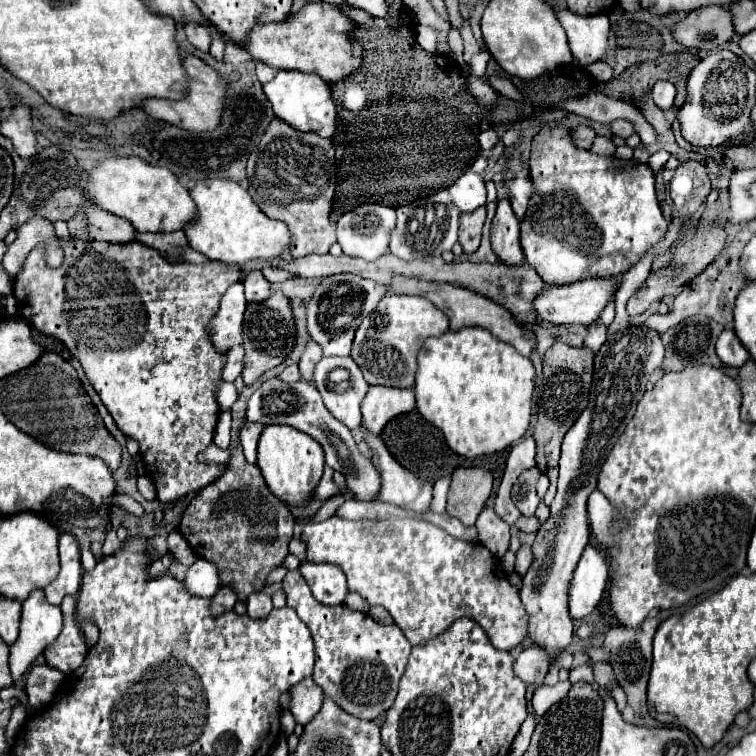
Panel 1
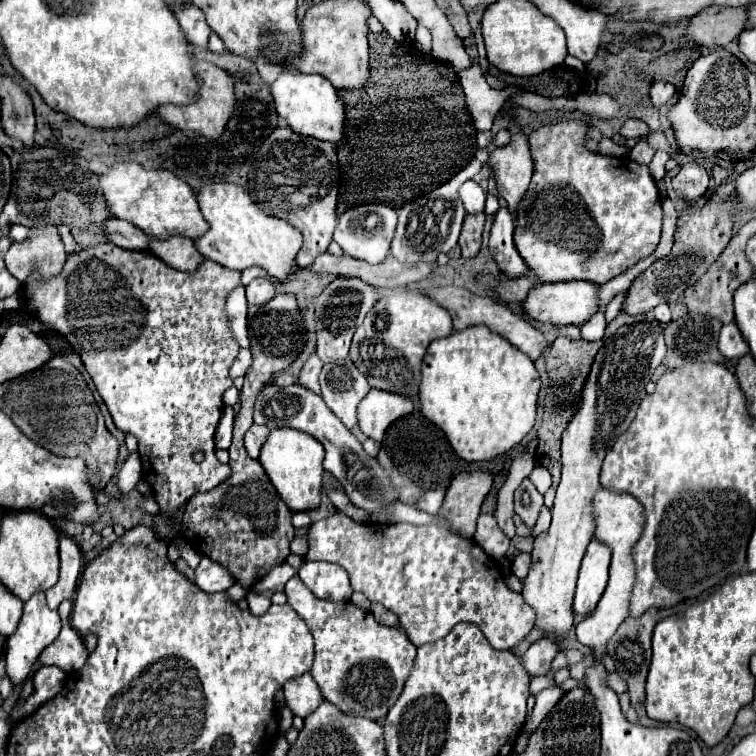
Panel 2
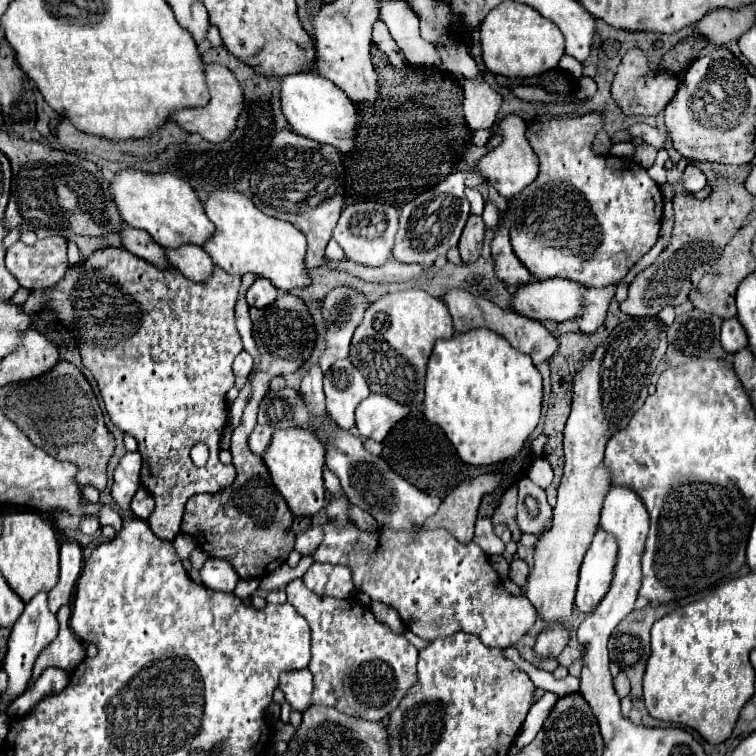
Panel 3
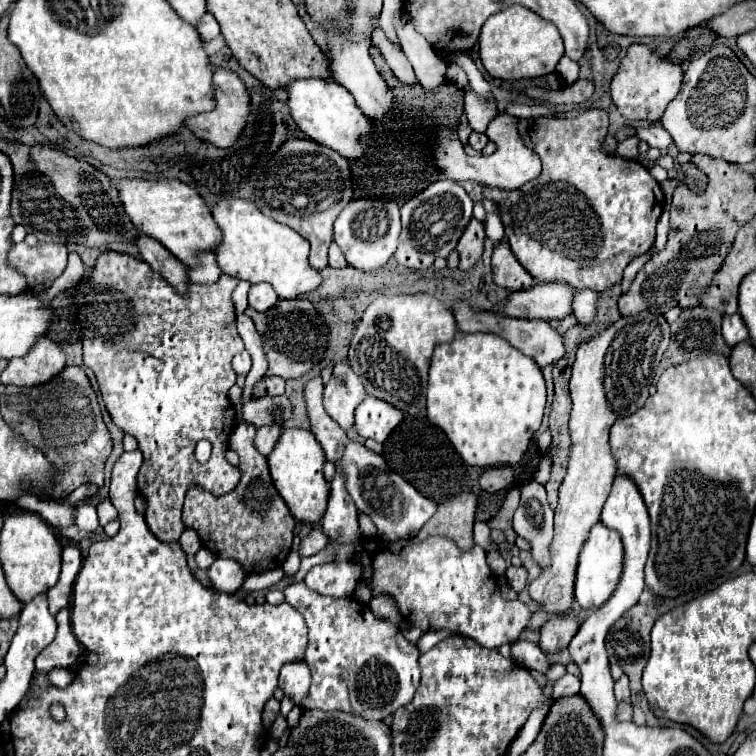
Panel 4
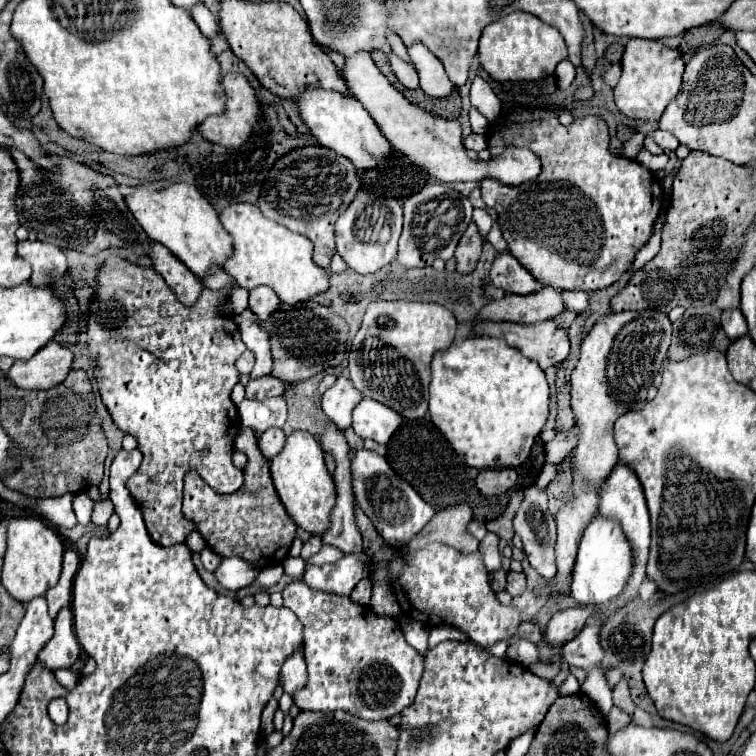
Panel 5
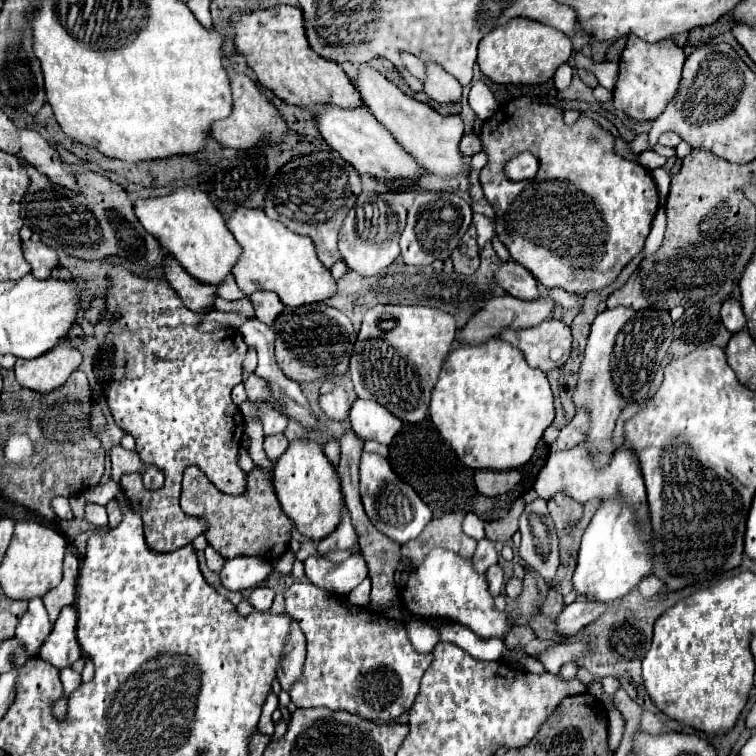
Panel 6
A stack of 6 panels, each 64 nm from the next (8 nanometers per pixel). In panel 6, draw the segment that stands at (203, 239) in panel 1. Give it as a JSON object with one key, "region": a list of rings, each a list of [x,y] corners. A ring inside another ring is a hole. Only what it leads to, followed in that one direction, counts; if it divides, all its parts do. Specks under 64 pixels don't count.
{"region":[[[236,208],[226,218],[228,230],[242,246],[242,254],[232,268],[238,288],[250,296],[256,290],[272,290],[282,304],[294,308],[302,304],[322,302],[336,292],[336,280],[330,270],[316,258],[314,244],[308,236],[300,236],[284,228],[284,224],[268,220],[260,208]]]}

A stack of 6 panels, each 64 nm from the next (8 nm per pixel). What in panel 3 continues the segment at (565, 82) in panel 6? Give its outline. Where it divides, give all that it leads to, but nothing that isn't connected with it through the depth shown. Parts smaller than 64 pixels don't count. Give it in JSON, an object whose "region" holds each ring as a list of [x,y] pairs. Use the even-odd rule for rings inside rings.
{"region":[[[564,56],[564,58],[560,60],[560,68],[568,70],[574,78],[580,78],[580,76],[582,76],[582,64],[580,64],[576,58],[572,58],[572,56]]]}

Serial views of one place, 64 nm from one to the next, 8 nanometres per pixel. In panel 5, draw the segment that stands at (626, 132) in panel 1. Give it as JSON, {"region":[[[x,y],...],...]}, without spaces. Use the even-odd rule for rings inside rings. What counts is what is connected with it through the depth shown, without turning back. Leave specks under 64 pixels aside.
{"region":[[[656,130],[656,132],[652,134],[652,138],[654,138],[654,142],[656,142],[660,148],[664,148],[664,150],[676,150],[678,144],[680,144],[670,132],[664,132],[664,130]]]}

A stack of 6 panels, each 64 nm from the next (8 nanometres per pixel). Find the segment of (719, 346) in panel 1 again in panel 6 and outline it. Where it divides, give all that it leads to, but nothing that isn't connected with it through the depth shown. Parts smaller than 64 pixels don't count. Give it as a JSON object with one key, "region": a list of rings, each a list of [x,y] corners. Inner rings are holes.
{"region":[[[724,302],[722,304],[722,324],[728,328],[730,334],[736,334],[740,330],[744,330],[746,326],[746,316],[742,312],[740,302],[732,304],[732,302]]]}

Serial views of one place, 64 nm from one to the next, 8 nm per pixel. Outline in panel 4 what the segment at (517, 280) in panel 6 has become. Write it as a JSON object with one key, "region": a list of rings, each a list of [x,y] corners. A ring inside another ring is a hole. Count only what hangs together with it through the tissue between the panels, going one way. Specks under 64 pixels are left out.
{"region":[[[502,240],[494,246],[492,278],[498,286],[510,288],[510,290],[524,290],[534,284],[534,278],[516,260],[516,256],[512,256],[512,250],[508,248],[506,240]]]}

